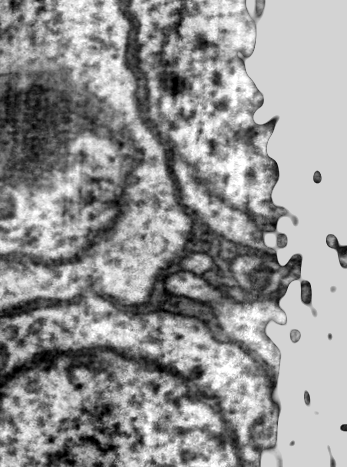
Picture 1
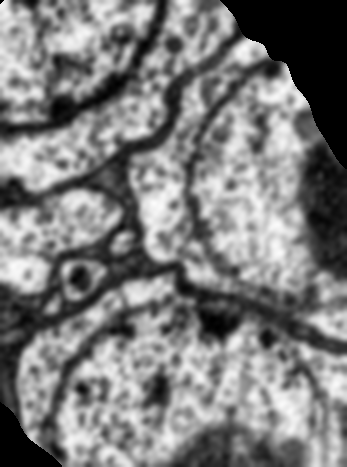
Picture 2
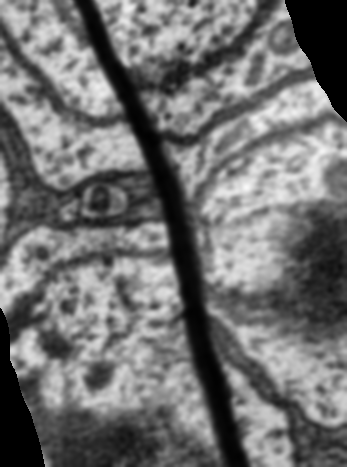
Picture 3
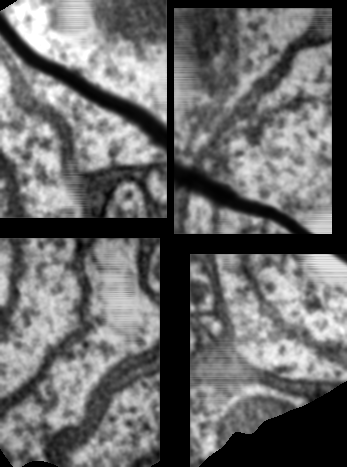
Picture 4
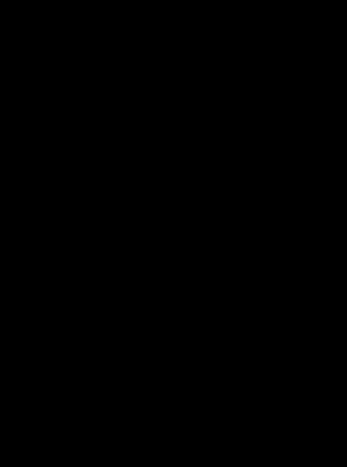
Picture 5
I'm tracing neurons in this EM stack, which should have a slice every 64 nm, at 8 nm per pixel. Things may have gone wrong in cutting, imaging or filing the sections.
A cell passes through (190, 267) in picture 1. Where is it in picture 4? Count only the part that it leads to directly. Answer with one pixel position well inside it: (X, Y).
(157, 187)

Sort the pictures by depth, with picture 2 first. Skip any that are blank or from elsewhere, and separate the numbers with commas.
2, 4, 3, 1

